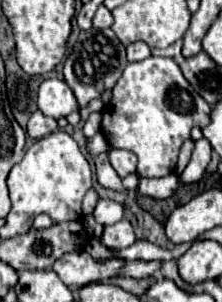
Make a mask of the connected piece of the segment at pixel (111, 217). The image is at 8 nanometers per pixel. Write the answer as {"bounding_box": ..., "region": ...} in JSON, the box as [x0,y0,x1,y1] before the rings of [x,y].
{"bounding_box":[93,199,125,225],"region":[[[99,199],[93,217],[99,225],[113,225],[117,221],[121,221],[125,215],[125,207],[113,199]]]}

